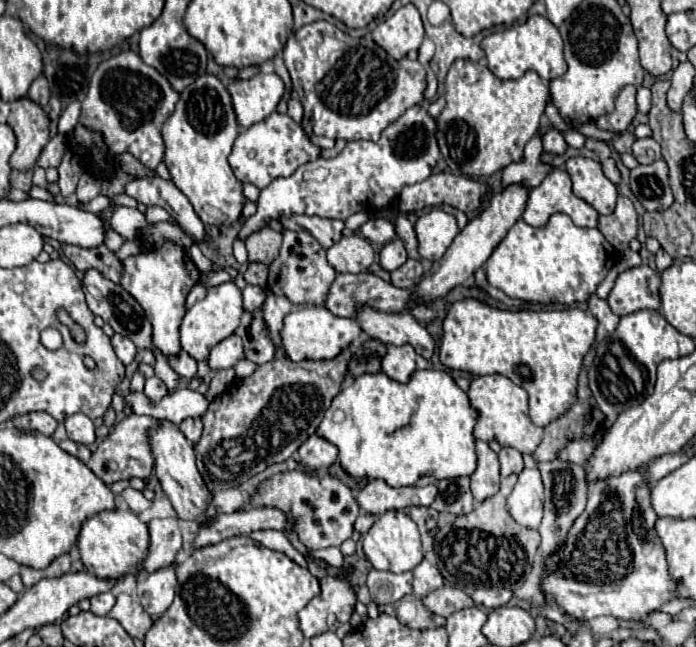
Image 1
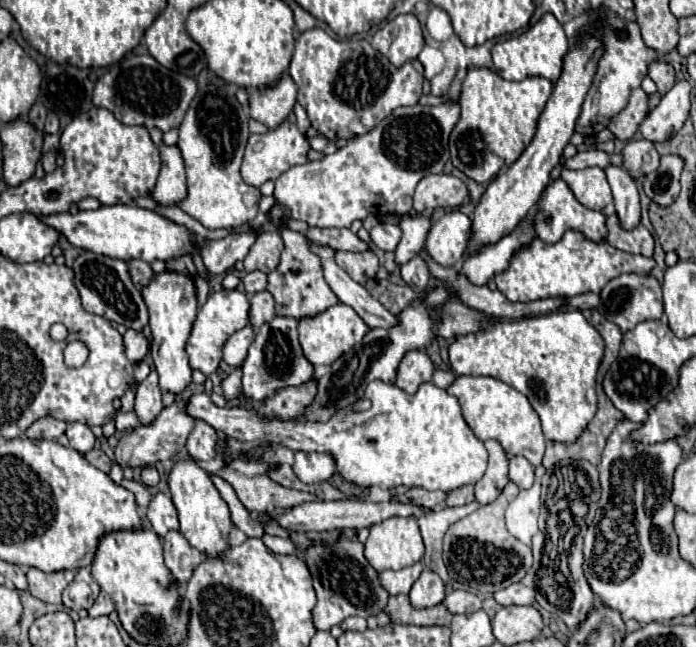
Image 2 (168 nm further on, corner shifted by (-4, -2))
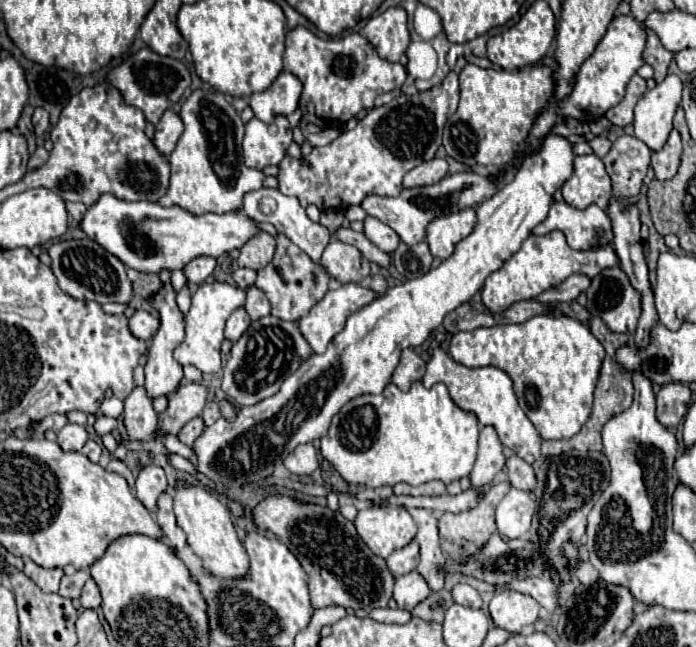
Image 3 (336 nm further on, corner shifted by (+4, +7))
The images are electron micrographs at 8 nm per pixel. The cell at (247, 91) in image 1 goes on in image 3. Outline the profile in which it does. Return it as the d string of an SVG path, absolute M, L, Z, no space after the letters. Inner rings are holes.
M281 72L277 80L263 92L249 96L249 106L263 122L271 122L275 116L291 114L301 96L301 82L291 72Z

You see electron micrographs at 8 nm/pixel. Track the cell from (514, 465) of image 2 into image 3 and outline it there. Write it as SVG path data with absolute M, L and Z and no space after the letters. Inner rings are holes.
M513 454L513 456L507 458L505 466L507 466L507 474L509 474L511 486L533 492L533 488L535 488L535 472L533 472L531 464L527 464L523 458Z

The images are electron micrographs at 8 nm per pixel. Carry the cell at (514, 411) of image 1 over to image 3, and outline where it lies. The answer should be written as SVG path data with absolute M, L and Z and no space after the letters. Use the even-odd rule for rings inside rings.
M437 348L431 356L431 362L427 364L427 372L423 376L423 386L431 388L435 384L443 382L449 388L451 400L465 412L473 412L479 420L479 426L493 426L499 434L499 440L503 446L511 448L517 456L521 456L525 462L533 464L539 458L539 446L541 436L531 424L531 420L525 416L525 412L519 408L517 396L513 392L511 378L495 368L495 366L483 366L483 368L467 368L463 364L457 364L447 352Z

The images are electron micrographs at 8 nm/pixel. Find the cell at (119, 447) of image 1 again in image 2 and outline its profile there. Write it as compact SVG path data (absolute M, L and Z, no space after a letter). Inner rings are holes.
M187 399L175 401L171 407L165 407L151 425L139 425L133 431L125 431L117 443L115 461L121 467L135 469L135 467L147 467L147 465L155 465L157 461L175 459L175 457L183 455L185 441L197 421L195 417L189 417L189 413L185 413L185 405L187 405Z

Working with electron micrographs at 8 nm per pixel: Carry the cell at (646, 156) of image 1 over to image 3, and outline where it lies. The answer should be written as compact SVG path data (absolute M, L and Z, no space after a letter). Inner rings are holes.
M619 136L609 154L603 158L603 164L613 180L613 196L627 198L637 202L641 182L649 168L651 150L637 136Z

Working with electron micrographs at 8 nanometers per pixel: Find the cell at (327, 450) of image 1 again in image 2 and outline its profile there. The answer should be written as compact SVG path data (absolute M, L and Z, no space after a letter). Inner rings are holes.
M295 451L295 463L293 463L295 475L303 483L321 483L327 481L335 473L335 461L327 453L305 453Z

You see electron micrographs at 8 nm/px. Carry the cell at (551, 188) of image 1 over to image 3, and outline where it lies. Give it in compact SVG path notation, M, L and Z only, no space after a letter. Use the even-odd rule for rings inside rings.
M553 200L549 216L533 228L533 234L543 236L551 230L561 230L567 244L575 250L605 246L613 240L611 220L597 204L579 210L571 208L565 200Z

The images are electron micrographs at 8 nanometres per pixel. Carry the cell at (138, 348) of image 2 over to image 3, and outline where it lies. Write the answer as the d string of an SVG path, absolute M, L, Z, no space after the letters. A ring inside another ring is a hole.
M135 312L131 318L129 318L129 330L135 338L139 340L149 340L153 336L153 332L157 330L157 316L149 314L149 312Z

